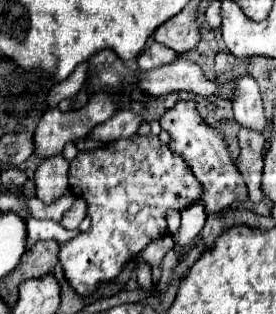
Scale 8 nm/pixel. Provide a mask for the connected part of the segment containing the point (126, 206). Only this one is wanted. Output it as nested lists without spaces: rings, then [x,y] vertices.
[[[133,135],[129,139],[119,139],[115,143],[109,143],[97,151],[81,153],[75,157],[75,161],[71,161],[69,173],[71,173],[69,175],[71,191],[83,197],[87,203],[91,229],[59,245],[59,263],[63,267],[69,285],[81,295],[91,295],[99,285],[115,281],[127,261],[131,261],[139,251],[143,251],[151,241],[167,233],[165,211],[167,209],[181,211],[187,205],[195,203],[201,195],[201,185],[197,183],[193,173],[185,167],[183,157],[171,153],[171,149],[167,145],[161,145],[159,137],[155,135],[145,135],[145,137]]]

